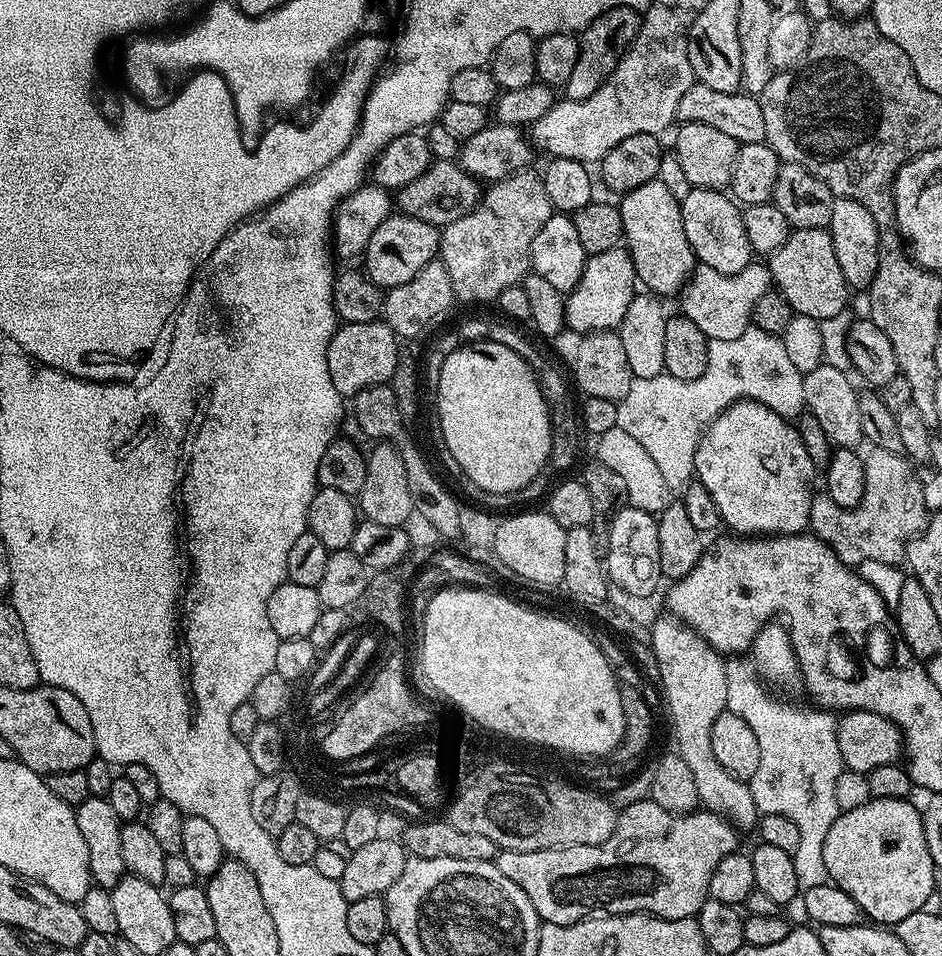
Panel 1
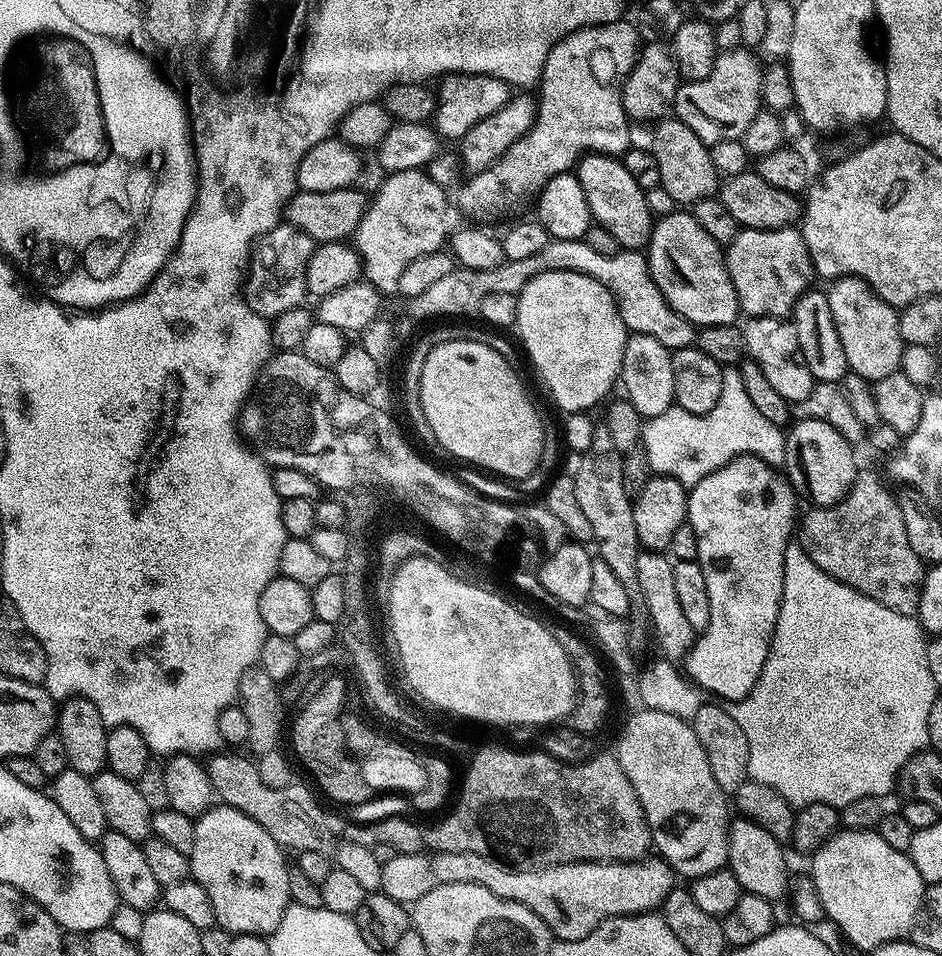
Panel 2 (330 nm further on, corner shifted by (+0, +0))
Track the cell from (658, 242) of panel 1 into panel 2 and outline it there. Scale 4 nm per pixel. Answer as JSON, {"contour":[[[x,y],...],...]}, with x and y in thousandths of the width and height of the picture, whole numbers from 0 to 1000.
{"contour":[[[632,161],[617,163],[609,182],[614,190],[618,190],[622,211],[626,211],[630,231],[636,237],[648,241],[648,245],[656,249],[659,260],[687,260],[688,251],[692,248],[694,225],[687,214],[685,198],[679,197],[677,190],[673,190],[673,185],[665,178],[661,166]]]}

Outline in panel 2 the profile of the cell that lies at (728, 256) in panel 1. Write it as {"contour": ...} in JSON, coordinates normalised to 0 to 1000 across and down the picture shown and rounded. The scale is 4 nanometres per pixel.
{"contour":[[[717,220],[709,226],[702,226],[693,233],[692,248],[688,251],[686,260],[688,281],[707,316],[724,333],[728,333],[736,341],[748,343],[749,341],[766,341],[768,339],[781,339],[786,329],[783,308],[779,308],[779,295],[775,295],[773,274],[770,260],[741,232],[735,227],[734,221]]]}

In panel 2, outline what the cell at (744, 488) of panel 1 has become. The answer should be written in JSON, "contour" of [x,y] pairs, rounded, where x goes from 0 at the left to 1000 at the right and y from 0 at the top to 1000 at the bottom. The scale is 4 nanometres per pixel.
{"contour":[[[780,477],[771,483],[771,487],[734,507],[730,516],[728,548],[739,560],[739,582],[743,585],[741,598],[747,601],[745,610],[754,634],[754,646],[749,659],[740,664],[731,683],[729,704],[739,720],[765,728],[760,729],[765,733],[780,734],[792,730],[809,705],[828,641],[834,571],[842,564],[847,548],[845,523],[847,516],[835,497],[804,477]]]}

